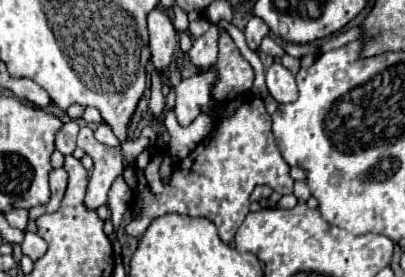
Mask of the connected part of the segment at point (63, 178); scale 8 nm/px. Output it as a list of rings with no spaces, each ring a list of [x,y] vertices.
[[[53,169],[49,175],[49,183],[51,183],[51,201],[45,205],[29,209],[31,219],[37,219],[45,213],[55,213],[59,209],[63,195],[65,195],[65,189],[67,189],[67,171],[65,169]]]

